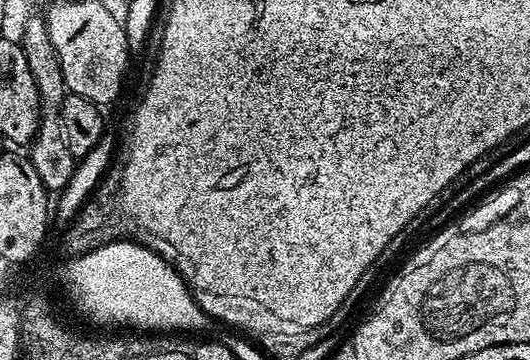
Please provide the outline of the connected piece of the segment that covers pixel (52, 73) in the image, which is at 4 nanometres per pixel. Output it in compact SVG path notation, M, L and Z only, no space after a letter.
M32 16L25 24L24 36L21 41L25 60L29 60L29 72L33 72L33 80L39 93L39 130L35 141L30 143L29 157L33 168L37 168L37 176L41 176L44 187L51 192L60 192L73 176L76 158L69 152L69 140L65 136L65 124L61 124L61 104L69 93L65 84L65 76L59 67L57 52L49 38L47 23L42 17Z

